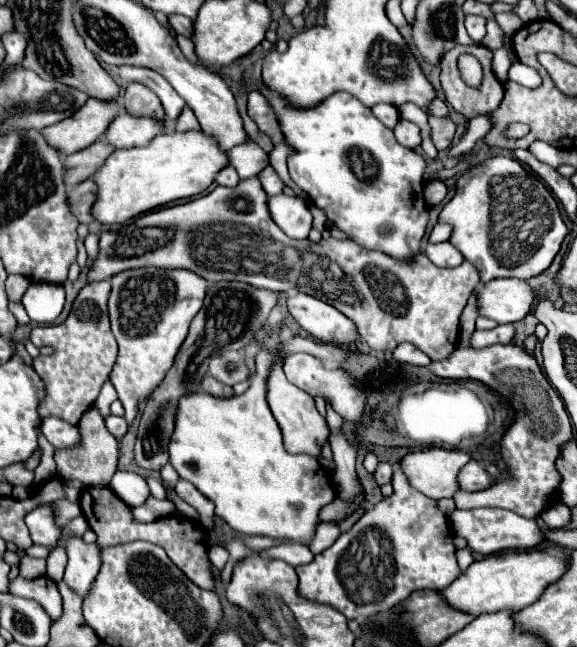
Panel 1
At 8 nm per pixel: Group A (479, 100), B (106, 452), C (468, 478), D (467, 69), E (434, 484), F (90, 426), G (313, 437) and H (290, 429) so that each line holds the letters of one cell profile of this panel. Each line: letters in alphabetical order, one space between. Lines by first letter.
A
B F
C
D
E
G H

